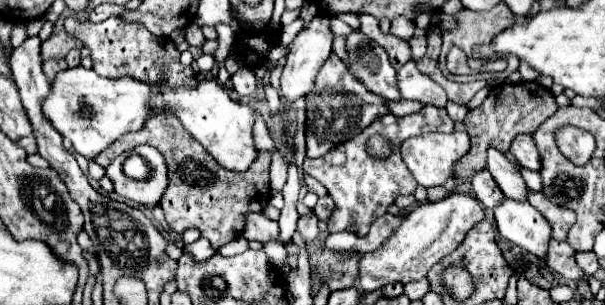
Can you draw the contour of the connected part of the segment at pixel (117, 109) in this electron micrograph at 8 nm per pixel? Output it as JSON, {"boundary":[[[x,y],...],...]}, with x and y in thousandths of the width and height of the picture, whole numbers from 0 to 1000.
{"boundary":[[[137,213],[124,226],[101,233],[84,279],[84,311],[71,338],[74,384],[88,403],[88,416],[104,443],[114,449],[124,495],[137,508],[144,528],[157,528],[170,489],[177,489],[183,469],[190,469],[197,449],[210,436],[223,436],[226,423],[236,423],[236,403],[250,370],[286,370],[299,410],[316,436],[319,456],[326,456],[349,515],[382,561],[405,561],[418,521],[425,515],[425,489],[415,456],[418,423],[418,364],[402,344],[398,331],[388,331],[379,318],[372,285],[365,285],[355,259],[329,259],[319,285],[276,285],[276,279],[246,279],[236,266],[223,266],[220,252],[200,252],[200,259],[177,259],[160,246],[154,226],[140,226]]]}

